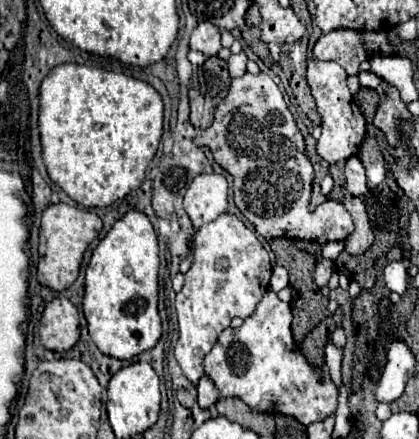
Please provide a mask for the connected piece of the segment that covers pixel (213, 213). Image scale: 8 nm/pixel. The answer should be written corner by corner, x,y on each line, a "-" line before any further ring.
220,173
198,175
184,195
184,209
194,229
214,221
228,209
228,181

